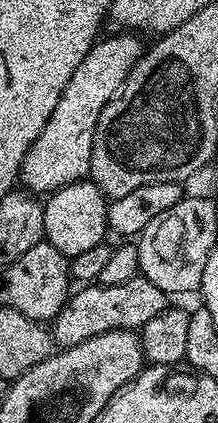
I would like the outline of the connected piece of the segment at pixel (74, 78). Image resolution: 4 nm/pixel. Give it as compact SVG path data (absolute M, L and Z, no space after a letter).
M128 30L117 35L121 36L98 39L91 46L87 58L83 58L79 66L75 66L75 74L71 74L71 82L67 82L55 110L51 110L47 126L43 126L43 130L27 150L21 163L19 180L30 193L52 194L58 188L88 177L91 146L99 114L113 101L127 74L133 69L133 63L140 58L143 51L140 35Z

